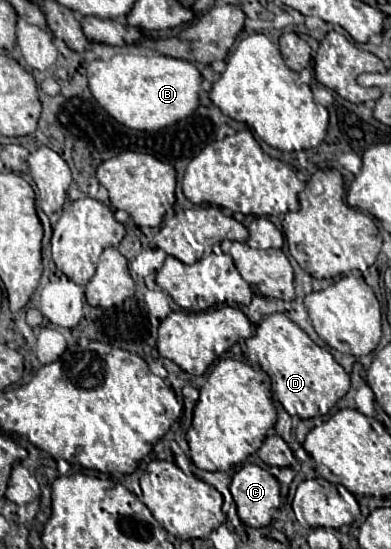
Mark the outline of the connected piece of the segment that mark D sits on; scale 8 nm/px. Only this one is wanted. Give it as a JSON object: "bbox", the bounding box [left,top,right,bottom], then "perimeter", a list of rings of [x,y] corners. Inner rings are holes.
{"bbox":[246,313,350,419],"perimeter":[[[272,313],[264,317],[256,325],[256,331],[246,345],[250,353],[256,353],[260,367],[270,375],[272,391],[290,415],[298,415],[300,419],[326,415],[350,389],[350,379],[342,365],[338,365],[326,349],[318,347],[284,313]]]}

